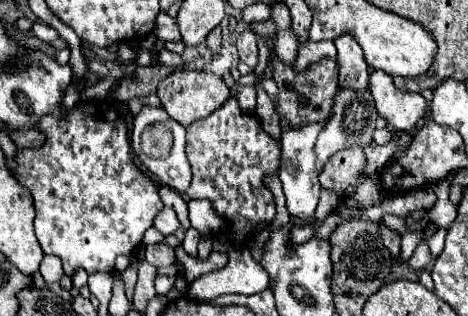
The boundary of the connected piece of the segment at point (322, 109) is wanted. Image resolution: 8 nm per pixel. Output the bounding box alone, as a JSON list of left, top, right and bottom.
[273,60,339,128]

